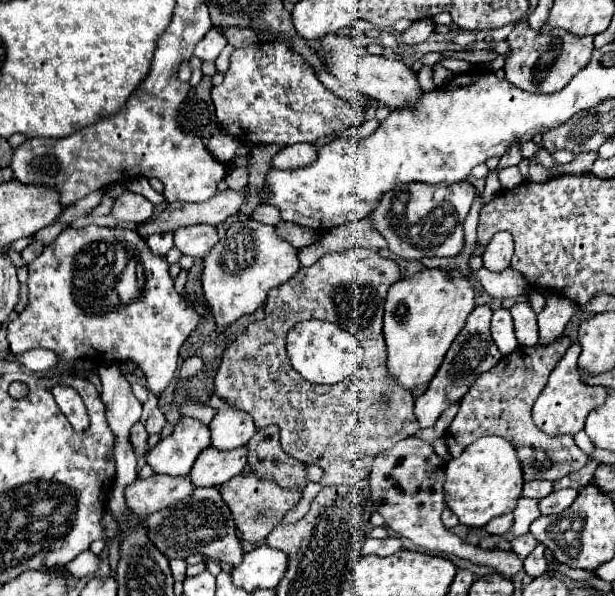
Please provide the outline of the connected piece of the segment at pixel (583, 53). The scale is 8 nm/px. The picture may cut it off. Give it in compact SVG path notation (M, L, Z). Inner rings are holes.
M527 23L517 25L507 43L511 45L511 55L505 63L505 77L513 85L527 89L531 93L555 93L563 89L581 69L585 69L591 61L593 53L593 37L575 37L571 33L563 33L563 29L551 29L549 33L535 33Z

